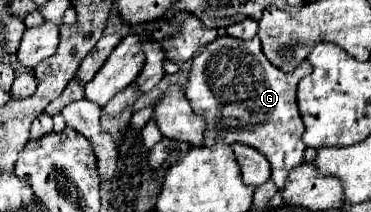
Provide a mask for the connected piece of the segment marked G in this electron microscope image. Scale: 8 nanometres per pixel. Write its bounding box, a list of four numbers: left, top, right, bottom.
[186,36,312,190]

